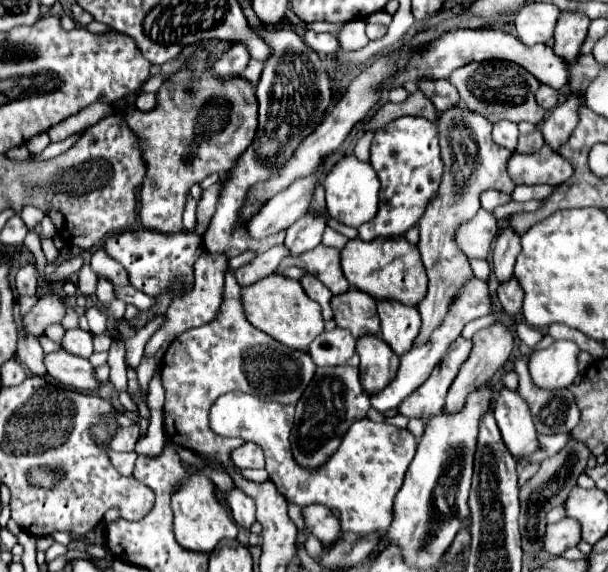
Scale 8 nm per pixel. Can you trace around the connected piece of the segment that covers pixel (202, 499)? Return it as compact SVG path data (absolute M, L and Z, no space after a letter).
M191 473L179 491L171 497L171 509L175 513L175 539L181 547L189 551L211 553L215 545L223 539L237 539L239 525L231 519L229 511L215 497L215 485L209 477L201 473Z

